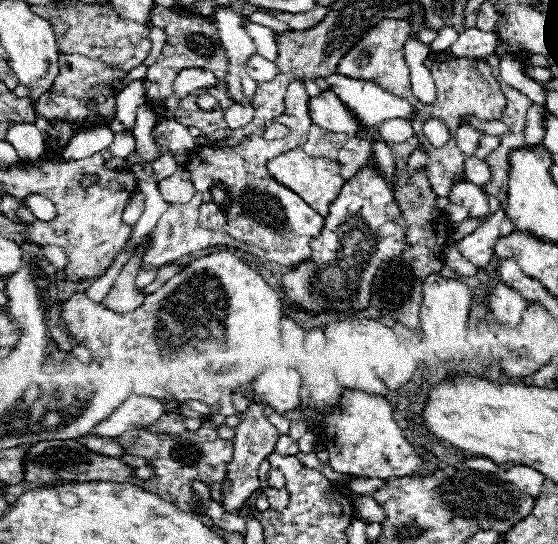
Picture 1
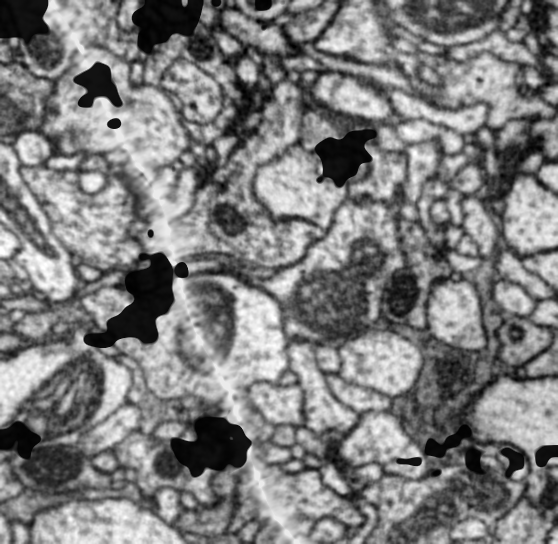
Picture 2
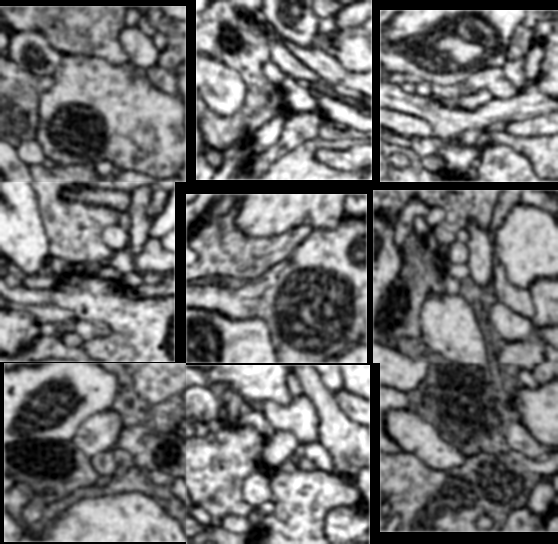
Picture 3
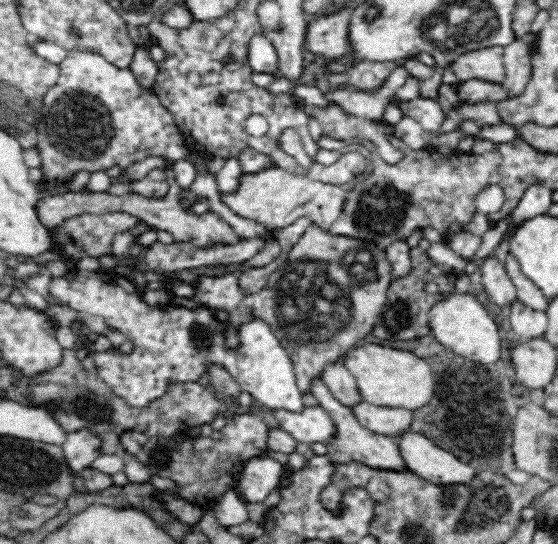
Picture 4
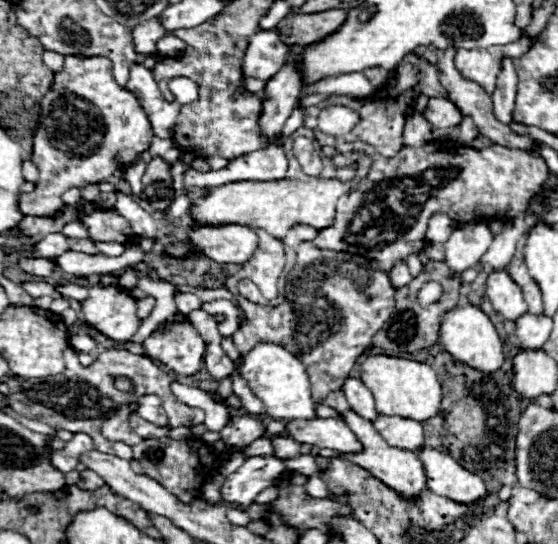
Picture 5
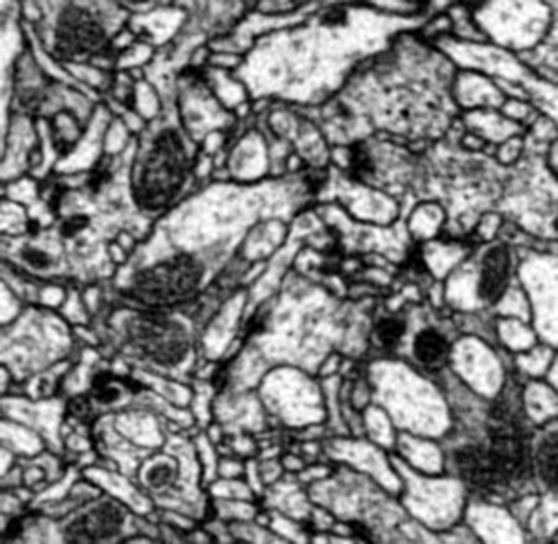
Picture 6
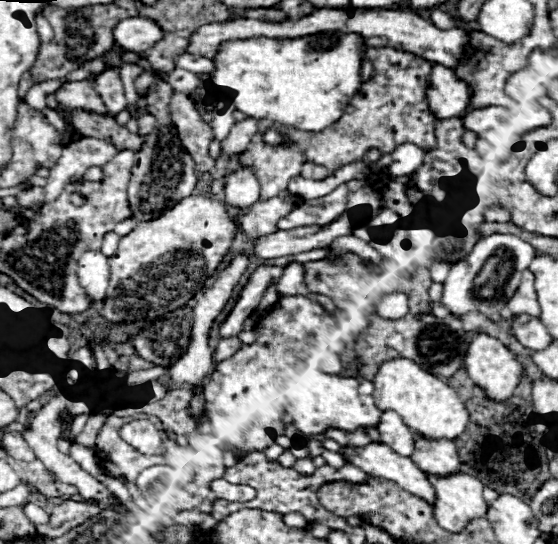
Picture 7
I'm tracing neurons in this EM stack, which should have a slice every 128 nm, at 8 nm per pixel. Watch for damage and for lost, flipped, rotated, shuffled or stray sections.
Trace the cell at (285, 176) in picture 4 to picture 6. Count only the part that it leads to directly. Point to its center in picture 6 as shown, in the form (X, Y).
(188, 249)

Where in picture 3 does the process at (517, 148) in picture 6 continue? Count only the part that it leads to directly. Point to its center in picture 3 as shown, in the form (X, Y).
(514, 70)

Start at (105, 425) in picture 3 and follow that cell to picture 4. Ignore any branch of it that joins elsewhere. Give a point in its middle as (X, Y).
(82, 447)

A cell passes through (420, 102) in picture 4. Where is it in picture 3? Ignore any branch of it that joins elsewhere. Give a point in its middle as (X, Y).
(407, 125)

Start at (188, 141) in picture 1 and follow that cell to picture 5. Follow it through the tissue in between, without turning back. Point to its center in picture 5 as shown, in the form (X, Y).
(90, 125)

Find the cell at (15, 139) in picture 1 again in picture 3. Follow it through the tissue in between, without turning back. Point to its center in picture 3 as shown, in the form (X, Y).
(30, 152)

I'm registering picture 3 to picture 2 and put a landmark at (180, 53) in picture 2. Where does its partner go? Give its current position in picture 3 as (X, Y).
(203, 41)

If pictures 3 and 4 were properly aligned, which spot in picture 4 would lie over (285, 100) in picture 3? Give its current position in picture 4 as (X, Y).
(276, 105)

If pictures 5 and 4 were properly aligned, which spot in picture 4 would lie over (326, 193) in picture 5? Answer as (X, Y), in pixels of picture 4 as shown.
(325, 190)

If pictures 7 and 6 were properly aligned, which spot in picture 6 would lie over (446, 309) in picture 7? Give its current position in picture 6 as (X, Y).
(438, 314)

